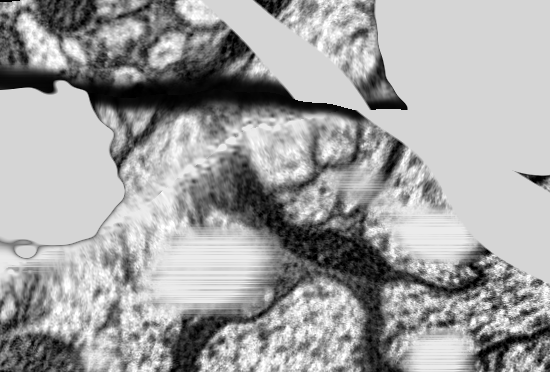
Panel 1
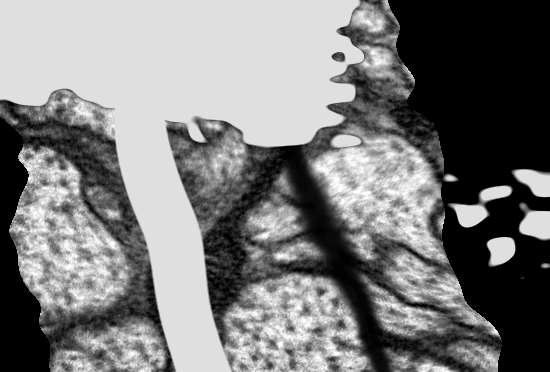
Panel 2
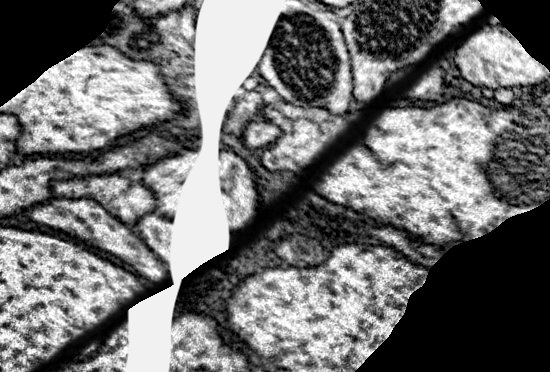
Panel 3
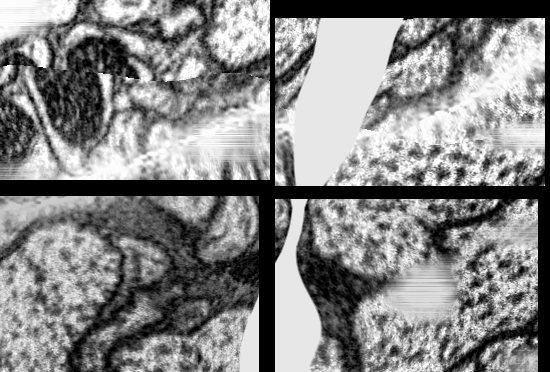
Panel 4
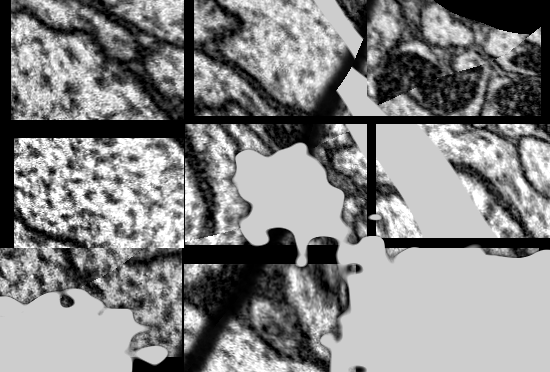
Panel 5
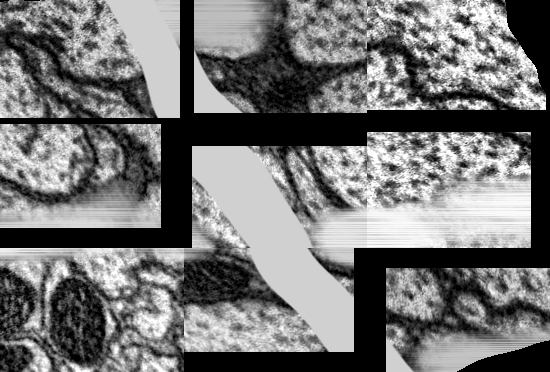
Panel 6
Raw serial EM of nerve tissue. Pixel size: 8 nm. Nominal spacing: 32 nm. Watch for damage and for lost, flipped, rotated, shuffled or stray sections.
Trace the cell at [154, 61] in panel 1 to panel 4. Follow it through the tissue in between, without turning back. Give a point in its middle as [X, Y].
[124, 1]

